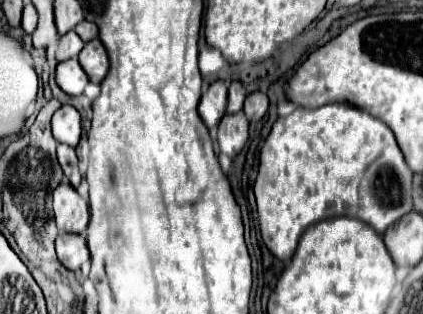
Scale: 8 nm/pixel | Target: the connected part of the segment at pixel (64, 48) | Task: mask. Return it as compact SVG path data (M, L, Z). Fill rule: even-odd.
M69 31L61 37L59 47L57 47L57 61L67 61L67 59L75 59L79 55L79 51L83 49L83 41L75 31Z

